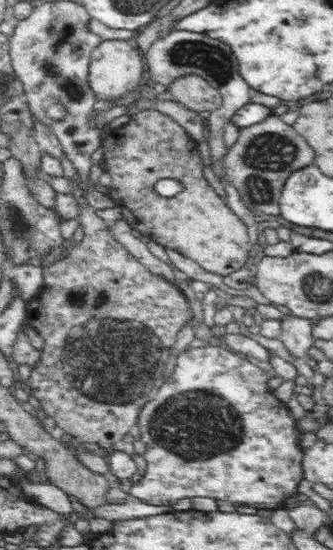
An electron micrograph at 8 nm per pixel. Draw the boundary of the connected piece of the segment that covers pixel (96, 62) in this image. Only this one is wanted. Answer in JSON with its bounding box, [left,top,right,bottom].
[88,39,146,101]

